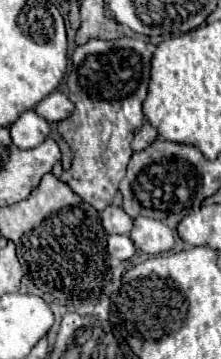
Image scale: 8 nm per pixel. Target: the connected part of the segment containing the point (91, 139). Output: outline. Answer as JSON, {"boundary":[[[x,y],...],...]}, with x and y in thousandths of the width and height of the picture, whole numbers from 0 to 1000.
{"boundary":[[[543,103],[525,114],[407,109],[407,120],[353,125],[326,148],[326,198],[308,209],[308,248],[317,248],[308,270],[335,287],[335,309],[317,326],[262,343],[262,370],[326,415],[326,499],[308,515],[344,543],[362,543],[443,588],[462,588],[507,565],[534,532],[534,510],[570,487],[570,460],[597,437],[588,398],[606,370],[633,359],[652,337],[643,287],[670,265],[679,164],[688,142],[670,136],[661,114],[588,103]]]}

